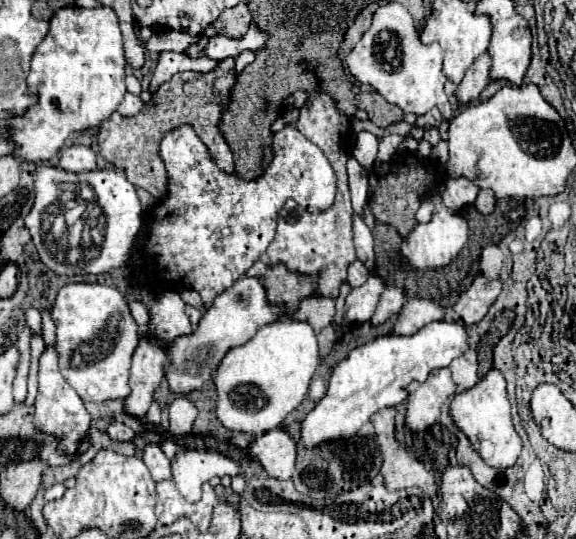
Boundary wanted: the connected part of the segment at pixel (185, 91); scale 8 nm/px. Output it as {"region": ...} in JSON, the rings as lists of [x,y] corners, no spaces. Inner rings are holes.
{"region":[[[221,61],[217,65],[215,71],[205,73],[205,75],[197,75],[191,71],[185,73],[177,73],[173,75],[173,79],[169,81],[169,89],[167,83],[163,83],[157,93],[151,97],[149,103],[145,103],[143,111],[135,117],[121,117],[117,111],[105,119],[101,123],[99,135],[97,135],[97,145],[99,145],[99,153],[113,163],[115,167],[123,167],[123,171],[127,173],[127,179],[149,191],[157,201],[167,197],[167,183],[169,183],[169,175],[165,169],[163,159],[159,157],[159,143],[165,137],[165,133],[183,127],[183,125],[191,125],[193,131],[199,135],[199,139],[207,145],[213,161],[217,163],[217,167],[225,173],[233,173],[233,157],[231,151],[223,139],[223,135],[217,129],[207,129],[199,125],[199,117],[203,111],[207,111],[207,121],[217,123],[221,109],[229,103],[229,93],[231,87],[237,81],[237,73],[235,73],[235,61]]]}

